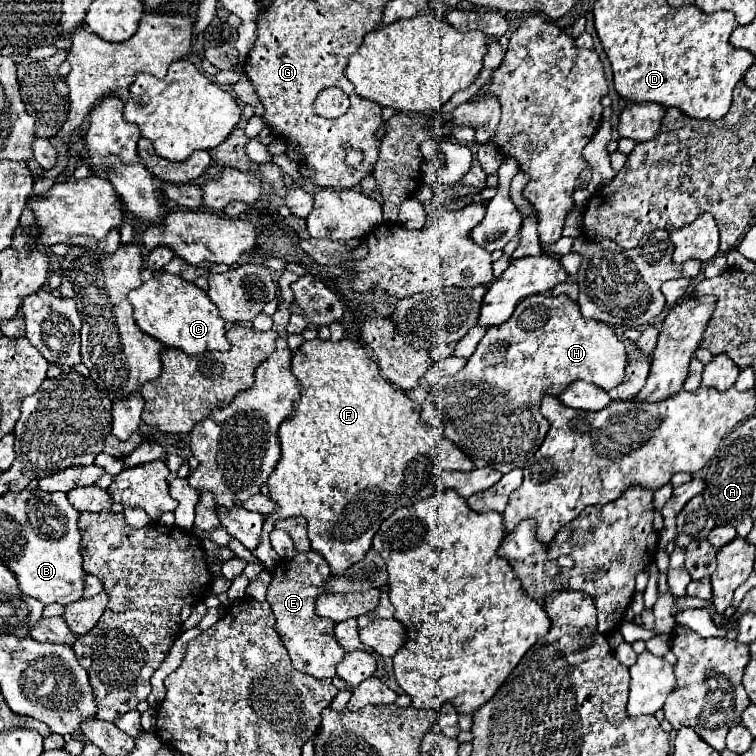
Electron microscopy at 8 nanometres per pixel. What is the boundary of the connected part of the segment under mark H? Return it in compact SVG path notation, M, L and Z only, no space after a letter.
M534 294L524 298L516 306L508 322L492 326L484 334L480 344L476 346L476 352L468 358L468 364L456 376L428 390L428 398L424 400L422 410L424 406L434 406L440 422L444 424L446 438L454 442L464 454L468 454L476 468L490 466L506 474L512 468L524 466L524 462L532 458L532 450L536 452L540 448L548 432L548 422L540 414L542 396L546 394L558 396L560 390L566 390L576 380L592 382L608 392L610 388L622 382L624 368L626 368L624 344L610 330L610 326L586 320L580 314L576 302L570 300L566 294L560 296Z

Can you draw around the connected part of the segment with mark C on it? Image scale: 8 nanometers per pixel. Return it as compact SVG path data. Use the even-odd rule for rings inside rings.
M168 272L154 274L140 288L128 292L128 302L134 308L134 320L142 332L162 342L166 348L180 348L182 352L196 356L206 350L228 350L228 340L224 336L224 320L218 308L212 304L208 294L186 282L184 278Z

